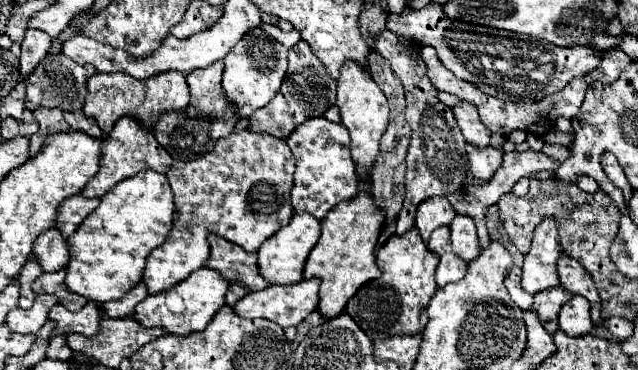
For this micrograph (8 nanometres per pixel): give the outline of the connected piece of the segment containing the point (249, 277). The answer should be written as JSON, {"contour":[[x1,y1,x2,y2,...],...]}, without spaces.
{"contour":[[208,235,208,243,210,257,206,267,218,271,228,281,228,305,234,305,234,301,242,299,250,291,262,291,268,287,268,283,260,277,256,253,246,253,240,245,234,245,218,235]]}

